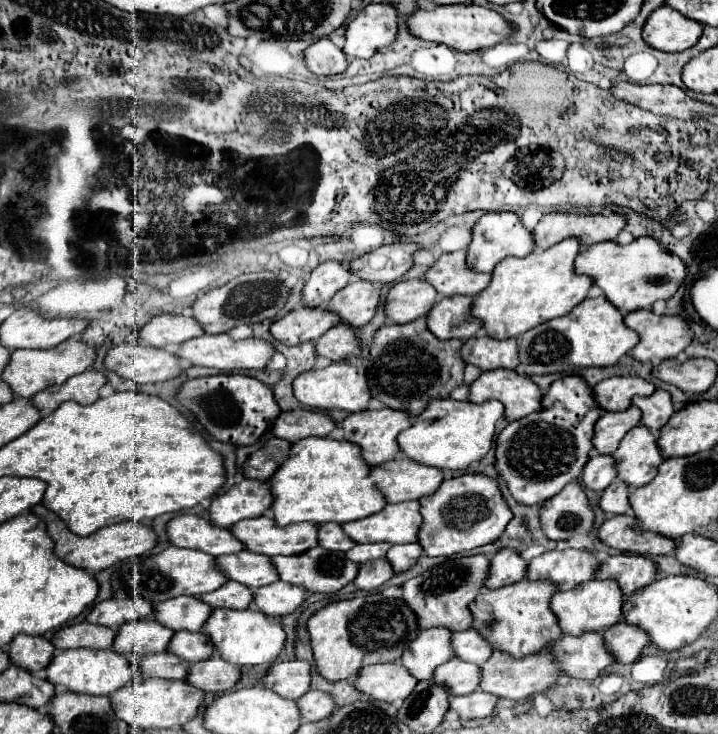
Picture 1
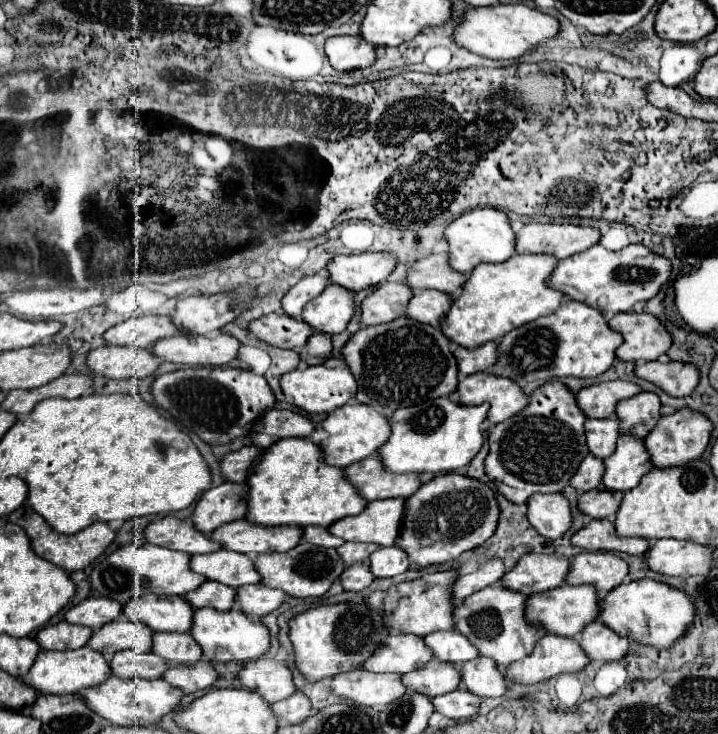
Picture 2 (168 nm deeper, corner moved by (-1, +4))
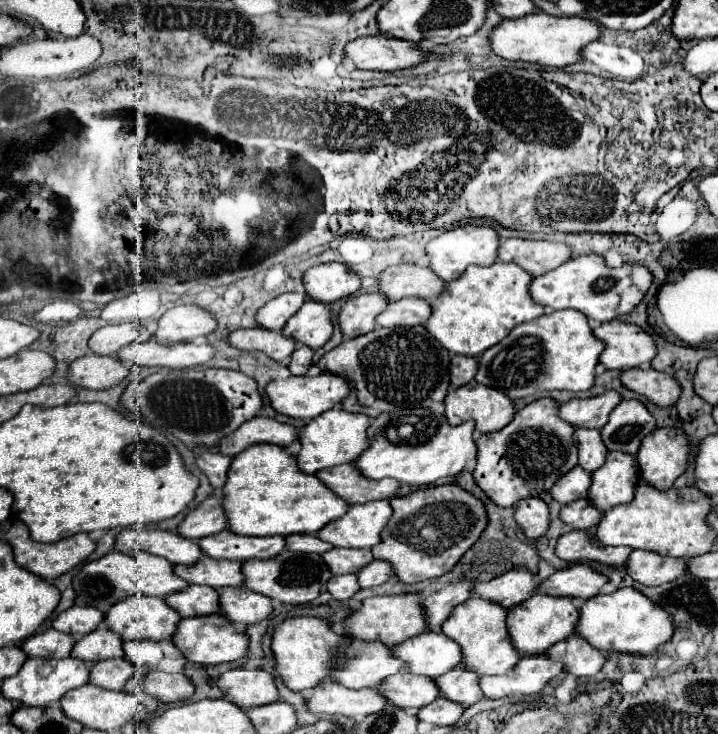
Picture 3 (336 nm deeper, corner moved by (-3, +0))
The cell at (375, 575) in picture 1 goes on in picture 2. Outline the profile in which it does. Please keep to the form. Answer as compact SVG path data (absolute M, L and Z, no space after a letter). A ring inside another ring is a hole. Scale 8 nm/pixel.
M354 564L350 568L346 568L342 574L340 574L340 584L344 590L350 590L350 592L362 592L364 588L368 588L372 584L374 576L370 574L368 566L366 564Z

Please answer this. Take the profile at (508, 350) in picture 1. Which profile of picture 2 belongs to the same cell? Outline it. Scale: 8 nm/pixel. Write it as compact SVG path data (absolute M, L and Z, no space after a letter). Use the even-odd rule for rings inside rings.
M486 342L486 346L478 346L474 350L458 346L454 350L454 358L458 362L458 372L462 376L470 376L470 374L476 374L476 372L486 372L494 364L496 348L498 348L496 342Z

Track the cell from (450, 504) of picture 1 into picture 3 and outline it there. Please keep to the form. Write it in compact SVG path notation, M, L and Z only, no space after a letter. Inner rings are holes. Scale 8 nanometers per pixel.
M458 484L420 488L406 496L392 498L390 506L394 514L384 528L382 542L372 548L372 554L378 560L390 562L396 570L396 578L406 584L450 572L466 550L478 542L484 526L488 526L488 514L482 500Z

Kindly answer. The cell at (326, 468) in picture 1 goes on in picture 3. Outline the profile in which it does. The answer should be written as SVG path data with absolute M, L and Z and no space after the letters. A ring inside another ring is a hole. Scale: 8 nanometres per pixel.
M256 444L238 454L228 470L228 482L220 490L224 494L224 508L228 512L228 530L244 536L276 536L276 534L318 534L328 522L342 518L350 504L332 494L316 476L304 474L298 468L296 456L280 446Z

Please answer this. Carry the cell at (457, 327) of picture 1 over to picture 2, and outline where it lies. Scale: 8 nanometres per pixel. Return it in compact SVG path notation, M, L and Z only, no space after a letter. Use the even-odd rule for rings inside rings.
M416 290L408 302L406 318L440 328L442 314L450 310L450 298L448 294L438 294L438 290Z

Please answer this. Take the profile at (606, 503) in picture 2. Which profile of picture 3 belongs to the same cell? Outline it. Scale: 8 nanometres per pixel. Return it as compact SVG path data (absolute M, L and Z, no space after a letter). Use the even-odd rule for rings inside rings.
M582 498L572 504L566 504L560 512L560 518L564 524L568 524L576 530L590 530L592 526L596 526L596 522L600 522L602 512L596 510L596 506L588 504L586 498Z

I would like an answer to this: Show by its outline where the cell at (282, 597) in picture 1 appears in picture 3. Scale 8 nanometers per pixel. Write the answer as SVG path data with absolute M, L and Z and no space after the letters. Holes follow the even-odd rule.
M224 588L220 604L230 622L256 624L272 614L272 600L248 588Z

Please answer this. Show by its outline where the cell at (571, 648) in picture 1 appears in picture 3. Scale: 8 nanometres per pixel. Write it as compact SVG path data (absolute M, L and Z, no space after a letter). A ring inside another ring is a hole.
M536 654L522 658L518 666L508 674L482 676L480 688L488 698L530 696L538 694L560 672L564 672L564 666L560 666L560 662L552 662L546 654Z

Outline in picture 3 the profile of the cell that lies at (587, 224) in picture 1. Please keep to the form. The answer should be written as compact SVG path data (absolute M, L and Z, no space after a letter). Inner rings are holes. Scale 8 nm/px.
M510 238L500 244L498 258L502 262L516 262L532 276L542 276L552 268L558 268L562 262L570 260L572 250L562 242Z

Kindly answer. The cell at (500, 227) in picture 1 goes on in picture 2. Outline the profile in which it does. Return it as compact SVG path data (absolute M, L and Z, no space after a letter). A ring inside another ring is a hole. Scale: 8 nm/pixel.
M478 208L462 214L444 230L444 240L448 242L448 264L460 274L470 274L470 270L482 262L502 262L516 254L514 232L504 212L496 208Z

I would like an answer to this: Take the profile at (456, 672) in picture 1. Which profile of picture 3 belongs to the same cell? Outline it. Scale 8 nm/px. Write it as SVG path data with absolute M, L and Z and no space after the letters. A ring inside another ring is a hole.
M398 672L386 678L378 690L394 704L406 710L420 710L440 696L434 678L424 678L412 672Z

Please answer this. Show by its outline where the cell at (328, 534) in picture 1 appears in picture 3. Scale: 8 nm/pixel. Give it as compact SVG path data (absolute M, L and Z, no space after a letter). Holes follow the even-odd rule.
M290 534L290 536L286 536L286 546L288 546L288 550L304 552L304 554L310 554L310 552L324 554L334 548L334 546L328 546L328 542L320 540L314 534Z

